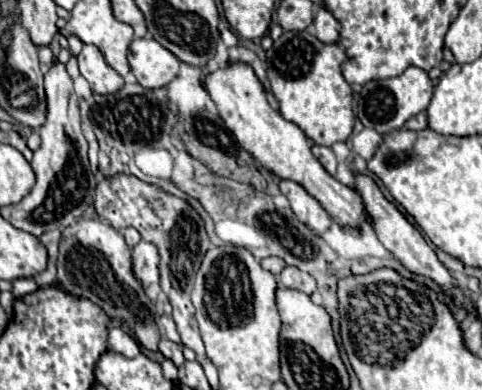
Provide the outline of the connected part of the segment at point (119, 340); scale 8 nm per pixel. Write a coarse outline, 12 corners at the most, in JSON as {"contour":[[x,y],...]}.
{"contour":[[121,328],[109,330],[107,348],[135,358],[141,348]]}

